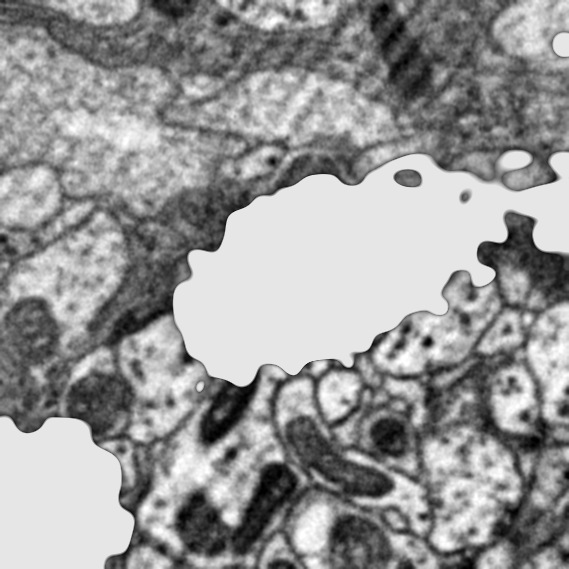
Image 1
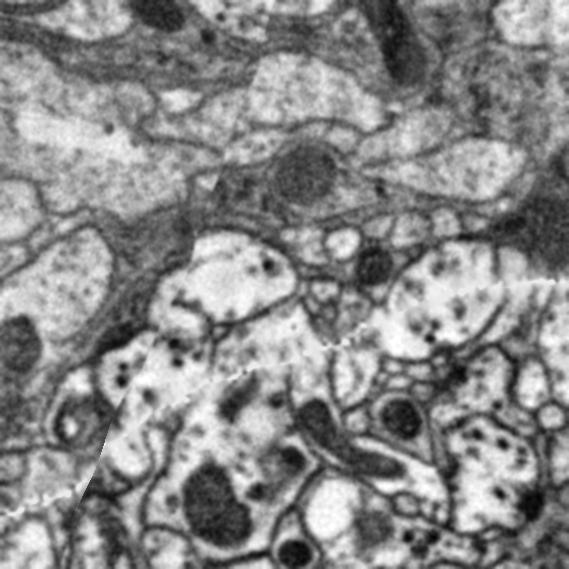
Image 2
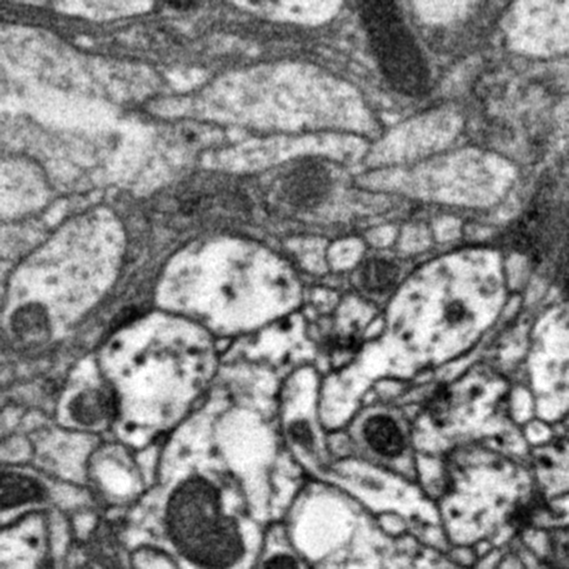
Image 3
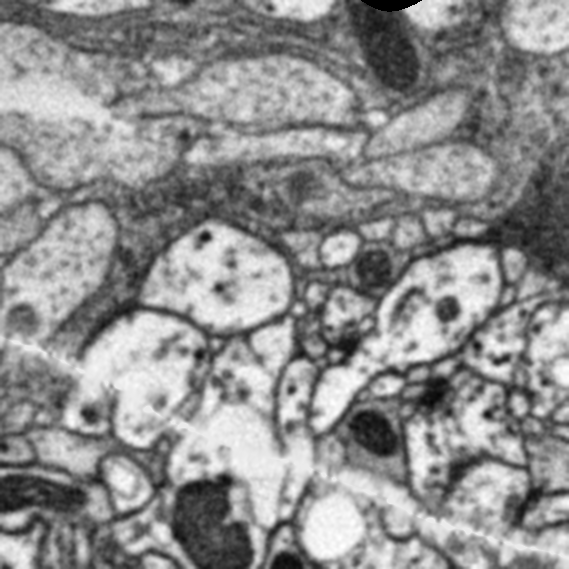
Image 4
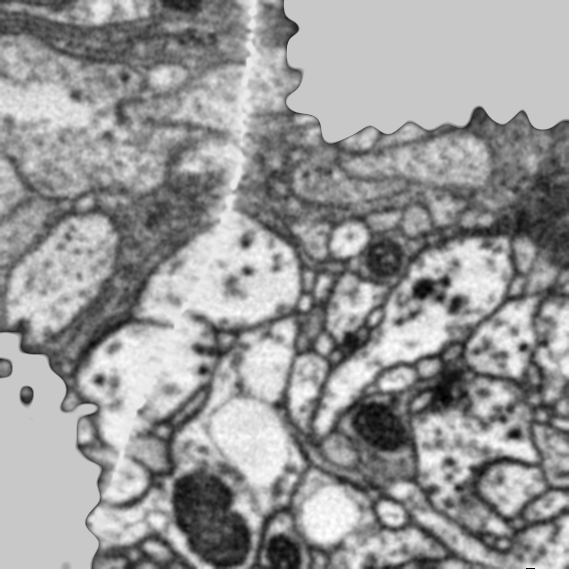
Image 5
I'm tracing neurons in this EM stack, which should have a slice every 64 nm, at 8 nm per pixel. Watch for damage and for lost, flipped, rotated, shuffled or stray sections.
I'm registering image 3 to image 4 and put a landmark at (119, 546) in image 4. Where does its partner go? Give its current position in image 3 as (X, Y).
(113, 543)

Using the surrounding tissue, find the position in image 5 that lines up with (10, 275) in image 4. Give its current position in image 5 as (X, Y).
(13, 287)

